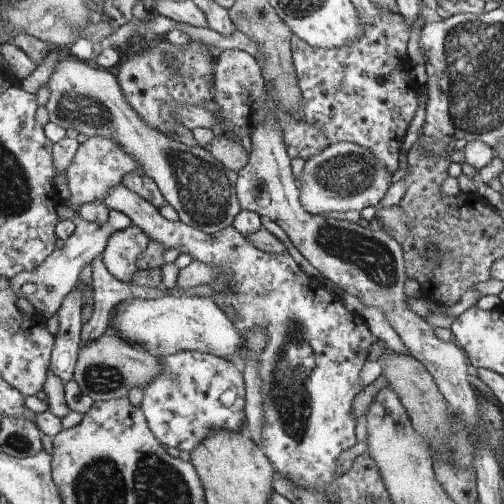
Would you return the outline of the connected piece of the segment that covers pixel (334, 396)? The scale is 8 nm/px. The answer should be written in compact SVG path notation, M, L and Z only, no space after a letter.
M123 184L112 189L104 202L111 210L115 209L130 216L132 223L139 225L152 240L163 244L166 250L177 248L181 253L188 253L192 261L211 265L220 271L218 282L209 286L223 295L224 304L230 306L233 314L237 316L234 323L245 340L243 349L238 354L228 356L227 360L235 366L245 367L249 330L259 326L268 335L266 349L258 356L264 382L262 395L265 422L262 441L266 455L277 471L290 476L291 480L306 489L319 490L339 478L336 474L339 455L358 443L355 436L357 416L352 408L355 405L355 397L365 388L361 386L361 368L365 366L367 356L371 348L375 348L377 340L377 334L371 332L363 315L349 312L338 294L331 292L325 284L307 276L293 256L288 253L268 253L257 248L234 226L210 235L181 220L169 220L162 215L160 208Z

